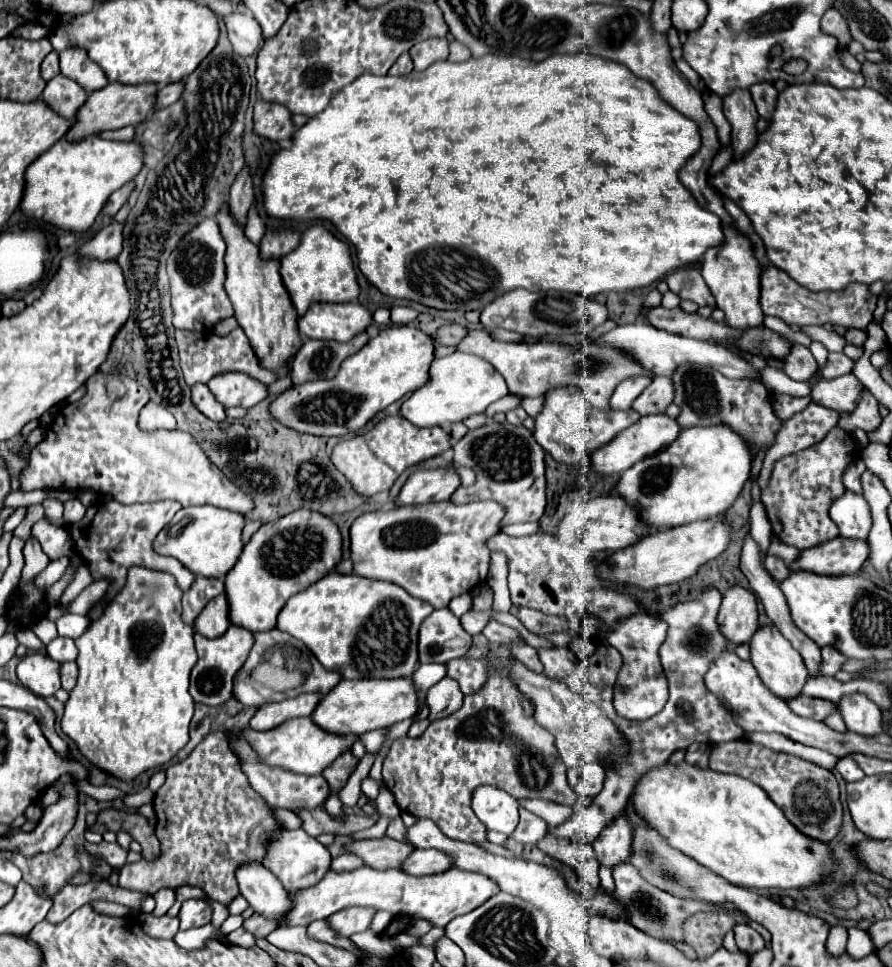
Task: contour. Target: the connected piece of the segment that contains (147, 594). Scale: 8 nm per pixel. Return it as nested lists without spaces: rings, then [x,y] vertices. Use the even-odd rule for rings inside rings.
[[[131,566],[131,570],[127,572],[127,582],[125,582],[123,590],[119,590],[119,594],[115,594],[115,598],[109,602],[107,610],[103,610],[103,614],[99,618],[95,618],[95,622],[89,624],[87,632],[75,640],[77,650],[79,650],[79,656],[77,656],[79,682],[71,690],[71,698],[65,704],[61,728],[71,740],[75,740],[77,748],[81,750],[81,754],[85,758],[89,758],[93,764],[97,764],[99,768],[103,768],[105,772],[109,772],[121,780],[133,780],[141,772],[169,762],[189,740],[187,730],[189,730],[189,722],[193,718],[193,698],[189,694],[189,674],[197,662],[197,654],[193,648],[195,646],[193,644],[193,628],[187,626],[181,618],[181,596],[183,596],[183,590],[179,590],[179,584],[175,582],[175,578],[171,578],[171,574],[151,570],[145,566]]]

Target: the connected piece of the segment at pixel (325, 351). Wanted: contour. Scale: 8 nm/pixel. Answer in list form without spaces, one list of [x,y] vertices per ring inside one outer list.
[[[369,332],[355,334],[351,342],[331,342],[331,340],[311,340],[307,338],[291,364],[293,384],[303,384],[309,380],[331,378],[337,374],[341,362],[355,354],[367,340]]]

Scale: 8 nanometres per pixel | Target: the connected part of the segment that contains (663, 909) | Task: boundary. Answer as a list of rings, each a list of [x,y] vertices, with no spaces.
[[[623,862],[623,864],[619,864],[619,866],[613,866],[613,878],[615,878],[615,896],[617,896],[617,898],[625,904],[625,908],[629,910],[629,920],[631,920],[639,930],[651,934],[653,938],[663,938],[663,936],[665,936],[665,938],[683,940],[683,930],[681,930],[683,920],[685,920],[687,916],[693,916],[693,914],[699,912],[699,910],[705,910],[705,908],[701,908],[703,902],[697,902],[697,900],[681,900],[681,898],[675,898],[675,896],[671,896],[671,894],[667,894],[667,892],[663,892],[663,890],[651,886],[647,880],[641,878],[641,874],[637,872],[637,868],[631,866],[631,864],[625,864],[625,862]]]

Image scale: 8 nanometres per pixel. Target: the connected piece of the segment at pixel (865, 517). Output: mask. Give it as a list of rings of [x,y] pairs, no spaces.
[[[845,492],[831,504],[831,520],[839,528],[839,536],[847,540],[867,540],[872,527],[869,505],[863,496]]]

